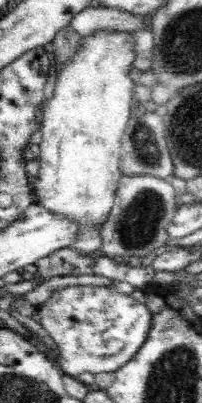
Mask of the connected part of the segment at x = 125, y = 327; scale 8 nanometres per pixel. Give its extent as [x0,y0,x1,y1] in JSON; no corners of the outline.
[37,284,152,379]

